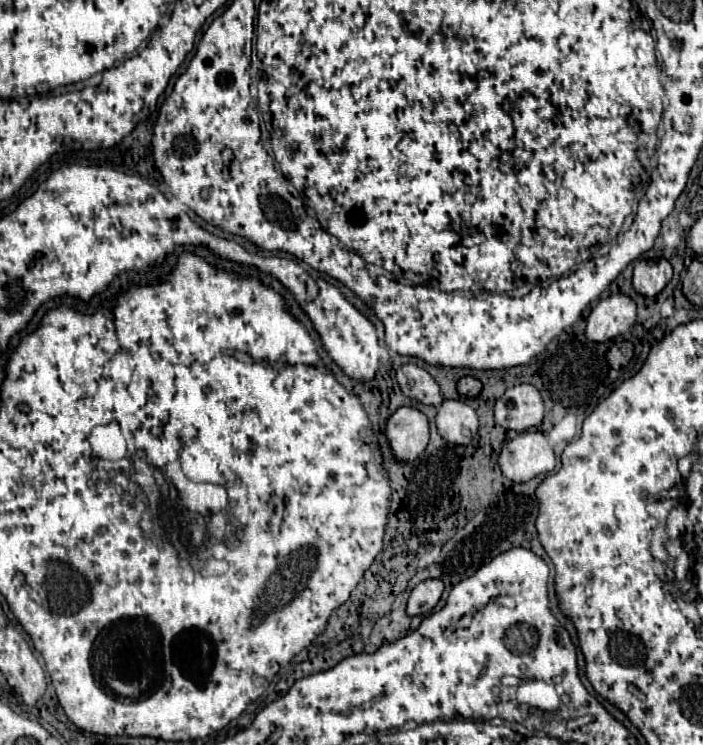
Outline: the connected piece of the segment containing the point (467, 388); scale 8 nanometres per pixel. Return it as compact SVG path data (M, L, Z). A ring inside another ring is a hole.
M466 376L466 378L462 378L462 380L458 382L458 394L460 394L460 396L476 398L476 396L480 394L480 390L482 390L482 382L476 380L476 378Z

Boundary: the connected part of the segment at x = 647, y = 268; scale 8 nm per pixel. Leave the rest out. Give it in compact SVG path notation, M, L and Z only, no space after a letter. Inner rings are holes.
M638 260L634 264L634 290L642 296L656 296L672 280L668 260Z

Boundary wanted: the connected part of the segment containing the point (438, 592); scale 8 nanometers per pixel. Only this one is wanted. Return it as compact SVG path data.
M438 580L420 582L420 584L410 592L406 614L408 614L408 616L430 614L432 608L438 604L440 596L442 596L442 590L444 590L444 586L442 586L442 582L438 582Z

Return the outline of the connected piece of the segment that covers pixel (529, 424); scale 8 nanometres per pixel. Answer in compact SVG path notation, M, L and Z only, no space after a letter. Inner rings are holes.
M518 384L508 388L494 406L496 422L506 430L524 432L534 428L544 418L544 402L532 384Z

